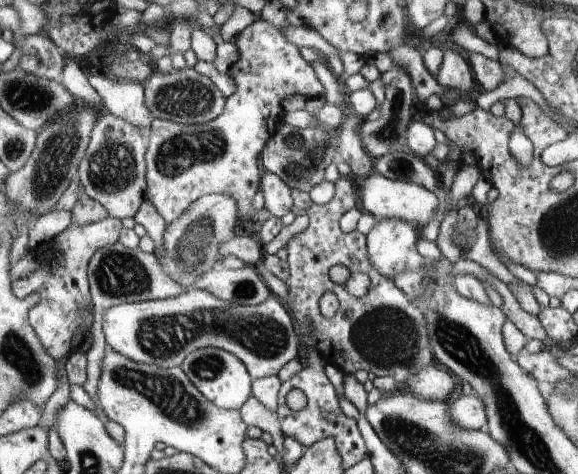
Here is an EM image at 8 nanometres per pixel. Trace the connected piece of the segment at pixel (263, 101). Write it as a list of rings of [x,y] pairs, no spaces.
[[[264,18],[260,21],[254,20],[236,36],[234,42],[241,52],[238,62],[230,72],[236,84],[236,92],[227,98],[224,113],[213,121],[199,125],[183,125],[158,118],[153,120],[146,154],[146,200],[152,203],[166,224],[176,222],[200,196],[221,193],[235,196],[241,209],[240,219],[250,220],[254,224],[254,230],[259,233],[271,218],[266,207],[264,210],[254,208],[254,198],[261,190],[261,177],[264,173],[261,154],[270,140],[270,135],[274,134],[273,126],[280,126],[284,119],[286,110],[283,102],[292,95],[304,102],[325,94],[325,84],[318,78],[312,64],[302,57],[299,46],[292,44],[283,30],[276,28],[271,21]]]

